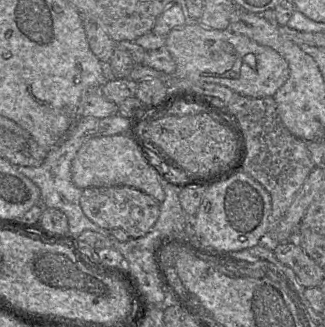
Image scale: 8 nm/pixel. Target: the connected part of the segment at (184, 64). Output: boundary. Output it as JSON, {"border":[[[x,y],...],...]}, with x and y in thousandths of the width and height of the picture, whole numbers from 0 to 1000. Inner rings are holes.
{"border":[[[578,64],[566,80],[526,92],[508,110],[508,122],[505,144],[520,156],[542,199],[529,232],[560,248],[594,257],[674,257],[745,294],[812,300],[840,297],[889,239],[886,193],[855,159],[708,92],[634,86],[609,64]]]}

